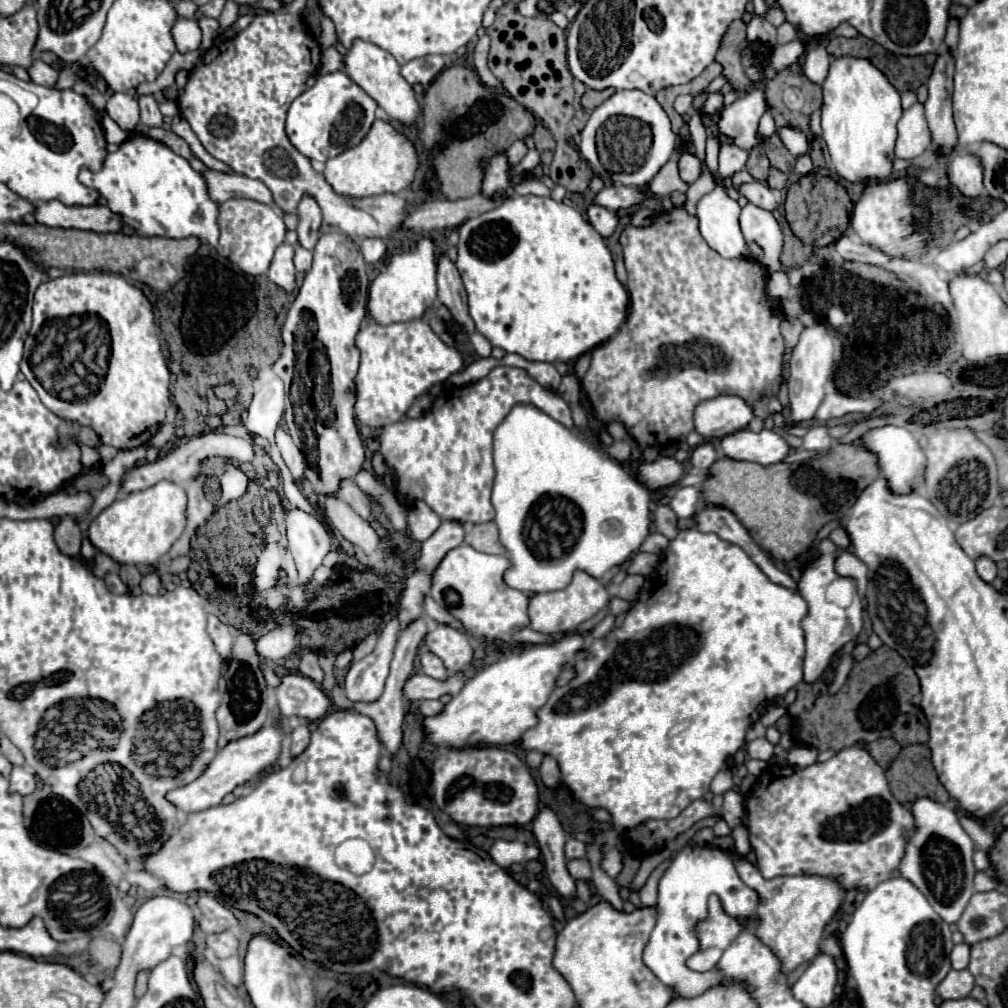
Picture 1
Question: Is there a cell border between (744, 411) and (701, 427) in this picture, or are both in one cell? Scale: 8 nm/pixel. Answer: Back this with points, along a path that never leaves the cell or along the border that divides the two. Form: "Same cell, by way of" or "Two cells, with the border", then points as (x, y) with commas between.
Same cell, by way of (722, 421)

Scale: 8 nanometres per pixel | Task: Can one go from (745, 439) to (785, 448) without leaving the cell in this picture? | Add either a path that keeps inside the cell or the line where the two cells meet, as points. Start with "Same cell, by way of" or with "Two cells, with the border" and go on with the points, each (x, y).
Same cell, by way of (748, 442)

